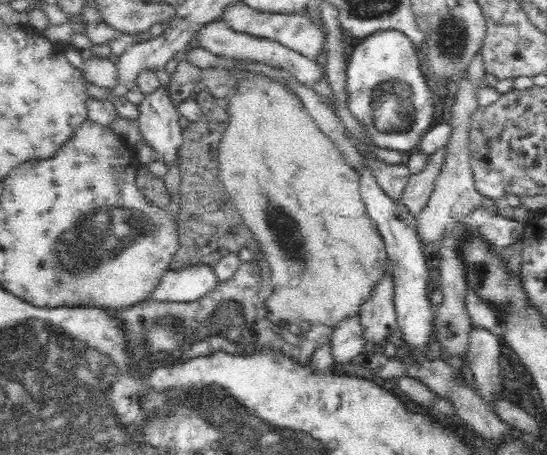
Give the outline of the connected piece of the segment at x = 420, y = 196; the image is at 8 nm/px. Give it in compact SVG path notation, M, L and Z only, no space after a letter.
M443 148L437 149L431 155L429 164L419 174L410 175L401 200L409 217L416 220L416 216L421 214L421 211L427 206L435 178L439 174L439 166L443 164L442 159Z

